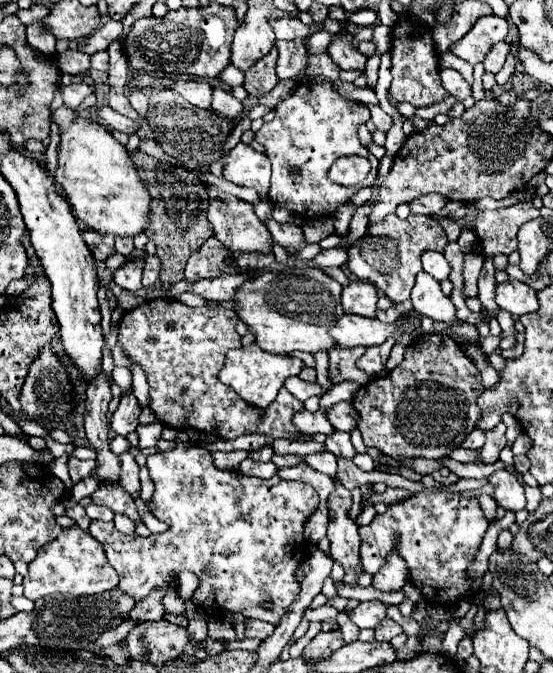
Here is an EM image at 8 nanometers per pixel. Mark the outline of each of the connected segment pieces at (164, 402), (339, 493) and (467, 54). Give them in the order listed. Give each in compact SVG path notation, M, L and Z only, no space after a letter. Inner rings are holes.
M154 299L138 305L136 309L124 311L120 324L118 341L125 354L144 370L152 395L152 411L156 419L170 429L196 429L202 433L214 433L222 439L236 439L246 433L264 433L272 439L296 439L302 433L294 427L292 415L304 411L304 403L298 401L286 387L280 389L278 397L266 409L248 405L228 385L218 383L218 371L224 365L224 355L232 347L240 347L240 335L236 333L238 317L232 309L224 307L186 307L176 299Z
M336 483L336 491L328 499L330 505L330 555L336 563L344 567L344 583L350 587L358 587L358 579L362 575L360 567L360 535L358 525L348 517L348 509L352 507L352 495L346 487Z
M488 15L478 19L476 25L470 29L470 33L464 35L464 39L456 41L450 51L460 59L468 61L470 65L476 65L482 63L488 51L498 41L504 41L506 35L508 35L508 23L502 17Z

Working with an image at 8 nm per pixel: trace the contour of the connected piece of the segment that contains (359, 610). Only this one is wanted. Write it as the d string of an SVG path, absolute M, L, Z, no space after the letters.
M380 601L360 603L348 611L348 617L358 629L374 629L386 617L386 607Z

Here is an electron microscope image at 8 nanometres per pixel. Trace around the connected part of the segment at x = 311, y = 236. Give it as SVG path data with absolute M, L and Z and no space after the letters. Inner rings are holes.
M312 219L304 223L304 237L308 243L318 243L332 233L334 233L334 225L330 219Z

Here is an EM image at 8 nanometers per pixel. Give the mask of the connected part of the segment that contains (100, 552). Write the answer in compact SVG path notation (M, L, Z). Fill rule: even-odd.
M70 527L60 533L50 545L44 545L36 559L28 565L28 575L24 577L24 595L38 601L50 593L70 593L70 595L96 595L118 585L118 573L108 565L102 545L80 527Z

